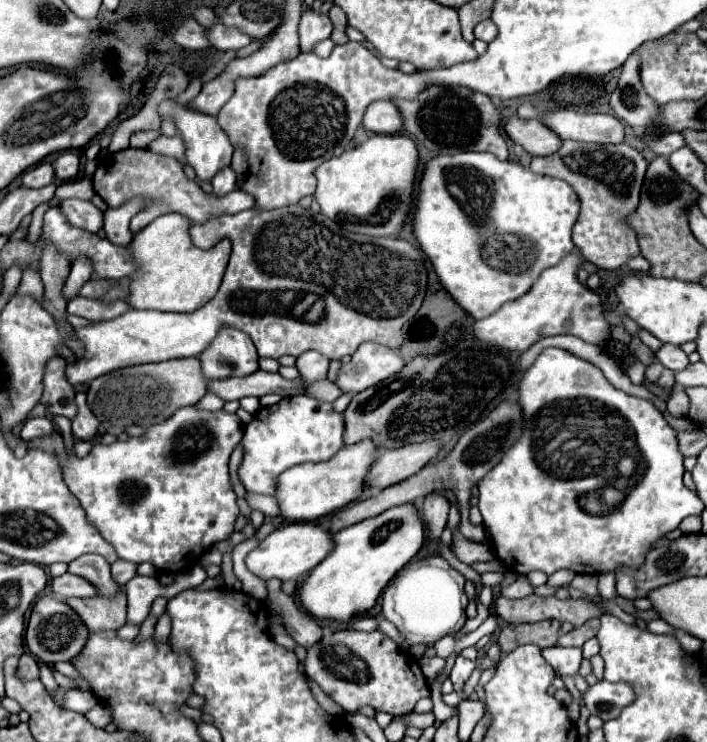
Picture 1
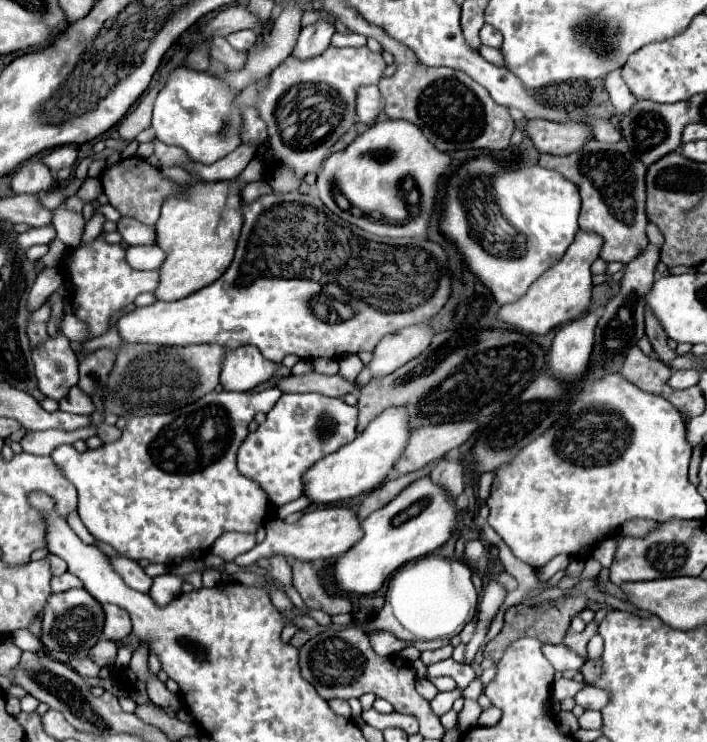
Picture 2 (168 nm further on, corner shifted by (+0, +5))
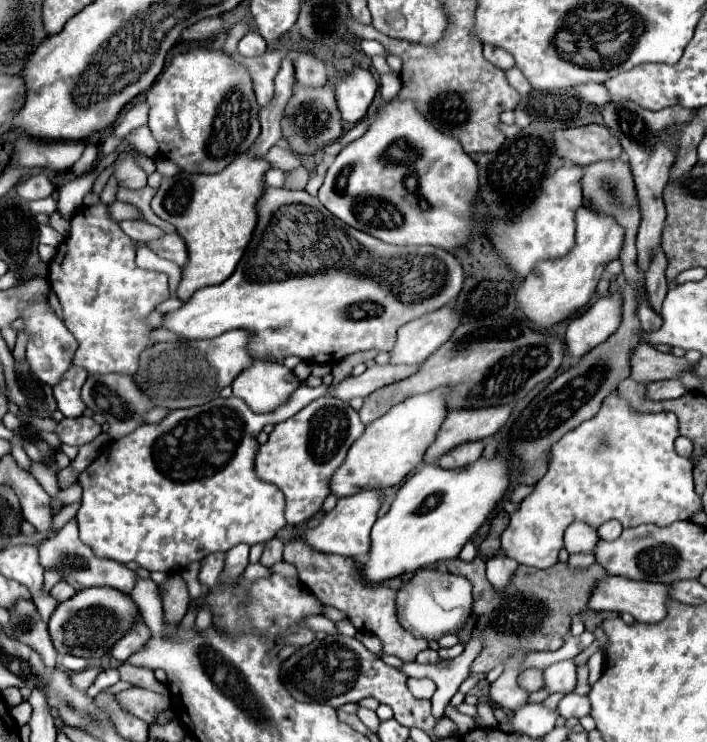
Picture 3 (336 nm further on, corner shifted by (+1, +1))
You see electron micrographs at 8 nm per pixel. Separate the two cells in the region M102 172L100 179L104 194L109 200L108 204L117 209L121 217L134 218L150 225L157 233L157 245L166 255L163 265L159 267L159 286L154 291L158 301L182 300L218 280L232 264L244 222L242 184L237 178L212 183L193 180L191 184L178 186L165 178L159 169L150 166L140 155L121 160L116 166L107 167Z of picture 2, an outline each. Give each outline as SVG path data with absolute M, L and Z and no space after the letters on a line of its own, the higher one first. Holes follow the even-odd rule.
M140 155L121 160L116 166L107 167L102 172L100 179L104 194L109 200L108 204L117 209L121 217L134 218L151 227L154 227L159 219L164 200L178 191L178 185L175 182L165 178L159 169L150 166Z
M237 178L230 181L205 182L193 180L191 184L178 186L174 195L167 196L160 208L160 216L154 229L157 233L157 245L166 255L160 269L159 286L154 291L158 301L182 300L218 280L232 264L237 243L242 232L243 214L242 184Z

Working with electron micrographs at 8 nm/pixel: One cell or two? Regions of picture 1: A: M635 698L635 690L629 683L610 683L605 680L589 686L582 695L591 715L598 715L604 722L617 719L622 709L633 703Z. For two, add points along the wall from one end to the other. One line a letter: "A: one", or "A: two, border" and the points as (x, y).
A: one

